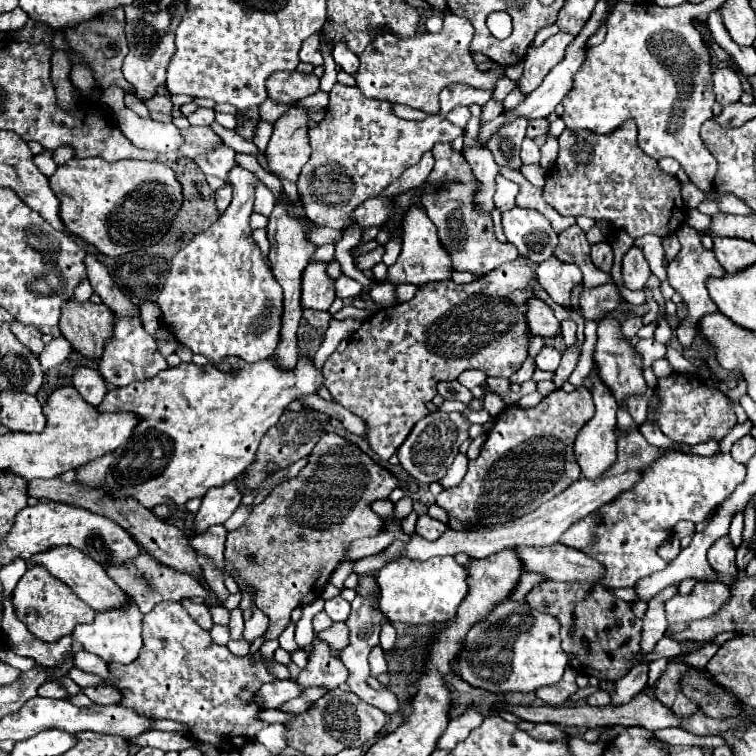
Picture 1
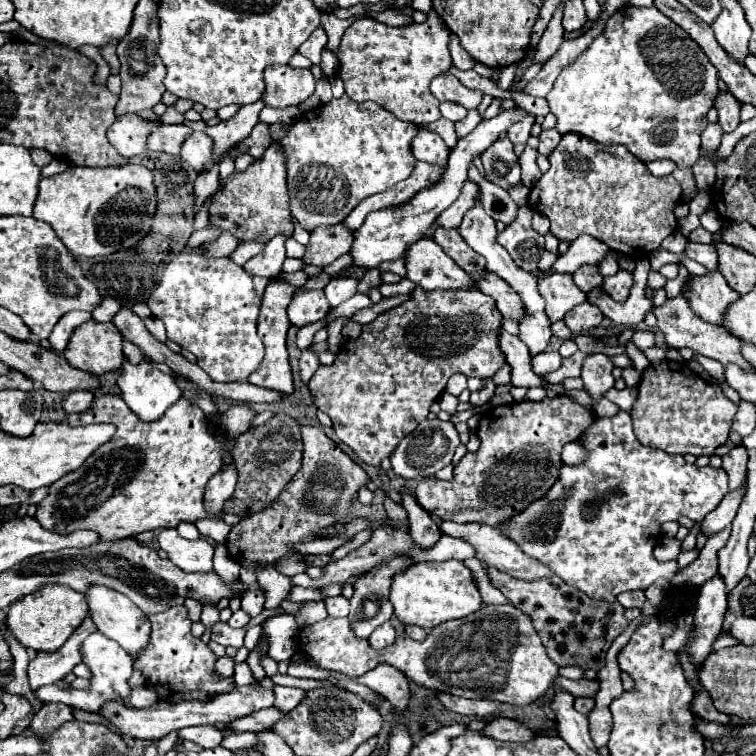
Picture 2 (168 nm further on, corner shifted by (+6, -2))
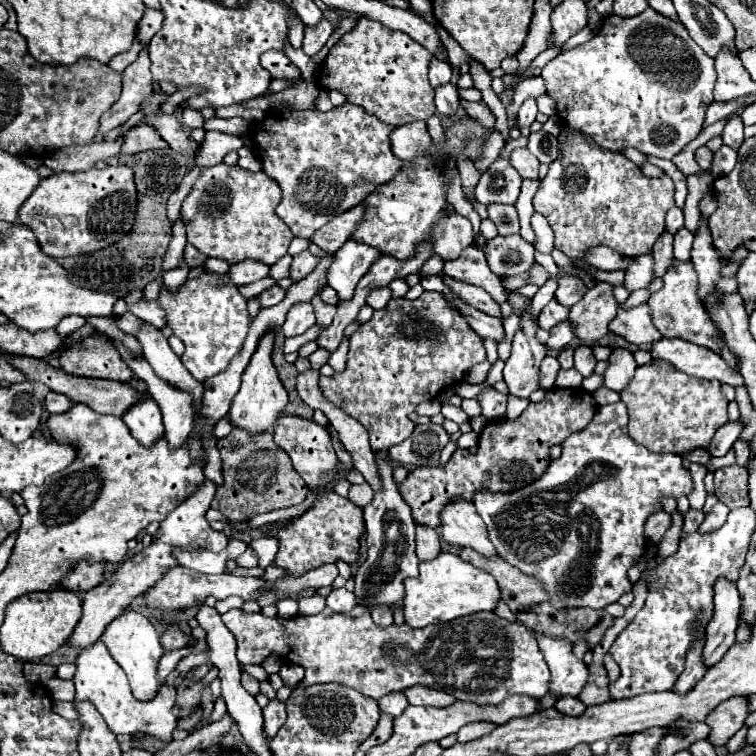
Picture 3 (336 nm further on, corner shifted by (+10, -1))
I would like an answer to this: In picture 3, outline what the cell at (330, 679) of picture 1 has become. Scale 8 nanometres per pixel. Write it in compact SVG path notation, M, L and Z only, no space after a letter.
M271 700L265 708L263 708L263 718L265 718L265 734L267 734L267 740L271 740L277 730L281 728L281 724L285 722L285 704L279 702L279 700Z

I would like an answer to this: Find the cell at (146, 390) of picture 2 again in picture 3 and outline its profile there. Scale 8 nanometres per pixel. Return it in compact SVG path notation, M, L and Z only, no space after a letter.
M145 396L139 404L135 404L125 416L125 424L129 426L131 434L137 438L139 444L155 444L159 436L163 436L163 420L161 420L161 410L157 408L157 402Z

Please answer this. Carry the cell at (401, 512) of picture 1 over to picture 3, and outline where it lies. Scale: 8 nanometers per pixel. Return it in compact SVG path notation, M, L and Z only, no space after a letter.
M261 536L261 538L257 538L257 540L251 540L249 546L255 550L255 554L257 554L257 558L259 558L259 566L261 566L261 568L267 568L267 566L273 564L273 560L275 560L279 542L277 542L275 538Z

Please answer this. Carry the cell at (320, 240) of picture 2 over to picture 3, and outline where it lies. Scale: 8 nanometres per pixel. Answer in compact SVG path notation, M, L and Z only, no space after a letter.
M305 250L305 252L297 254L297 256L293 256L289 278L293 278L293 282L303 280L305 276L309 276L309 272L313 272L313 268L317 266L317 262L319 262L319 260L317 260L309 250Z

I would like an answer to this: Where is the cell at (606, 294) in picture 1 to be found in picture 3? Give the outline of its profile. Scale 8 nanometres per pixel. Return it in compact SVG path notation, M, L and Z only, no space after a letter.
M565 320L561 324L557 324L555 328L549 330L549 340L545 342L545 346L549 350L561 350L565 346L569 346L573 342L573 328L571 328L571 322Z

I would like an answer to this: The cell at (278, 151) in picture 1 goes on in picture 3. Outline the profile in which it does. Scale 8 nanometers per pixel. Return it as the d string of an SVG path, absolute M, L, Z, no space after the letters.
M227 164L201 168L201 176L181 204L187 242L207 258L221 258L227 264L257 260L271 266L287 254L293 240L285 222L275 214L279 200L279 184L265 172L249 172Z

